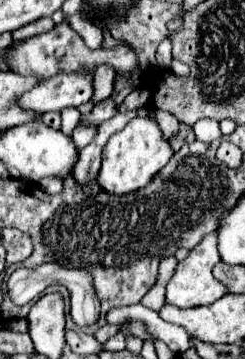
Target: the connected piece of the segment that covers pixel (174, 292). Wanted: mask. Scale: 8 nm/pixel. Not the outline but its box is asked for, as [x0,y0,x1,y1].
[167,231,227,307]

